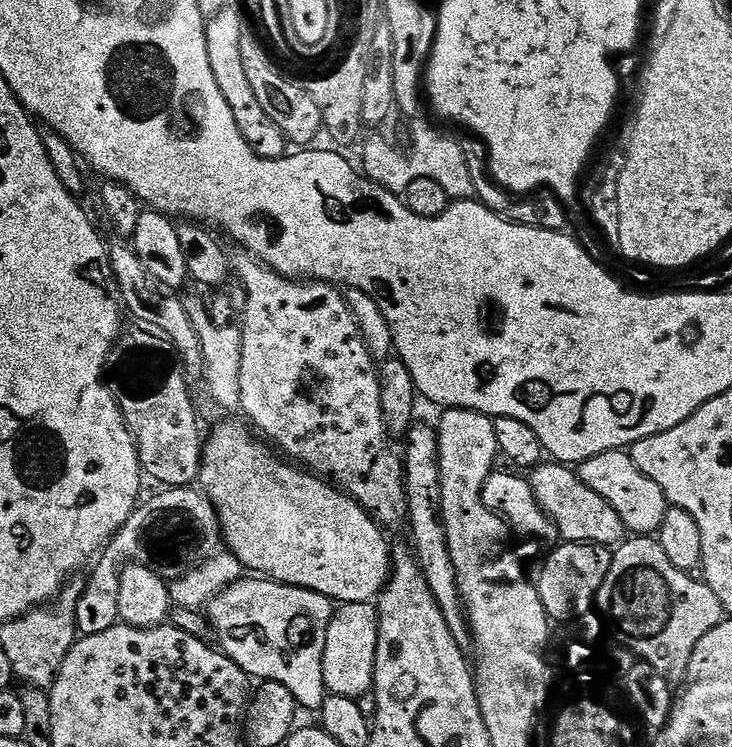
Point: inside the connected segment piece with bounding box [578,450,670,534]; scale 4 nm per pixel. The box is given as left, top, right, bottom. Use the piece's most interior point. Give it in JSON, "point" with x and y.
{"point":[639,500]}

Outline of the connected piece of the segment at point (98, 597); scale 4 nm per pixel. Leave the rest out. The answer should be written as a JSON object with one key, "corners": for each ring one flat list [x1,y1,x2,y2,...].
{"corners":[[192,486,168,488,147,500,148,497,132,511,128,521,108,541,95,561,92,577,87,577,84,593,76,607,76,630,80,636,103,634,120,620,118,592,120,572,125,564,141,564,172,582,189,572,188,560,209,560,221,551,220,519,216,517,216,507,203,491]]}

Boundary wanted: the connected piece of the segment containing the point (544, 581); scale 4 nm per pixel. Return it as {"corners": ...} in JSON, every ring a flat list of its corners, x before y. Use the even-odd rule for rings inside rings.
{"corners":[[561,543,543,557,540,580,535,581,549,621,571,622,593,611,596,596,610,570,612,552,602,544]]}

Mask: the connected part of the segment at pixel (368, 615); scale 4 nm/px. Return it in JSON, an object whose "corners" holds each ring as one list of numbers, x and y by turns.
{"corners":[[375,603,340,604,335,609,322,658,322,674,327,691,334,696,355,700,373,691,376,683,376,651,380,613]]}

